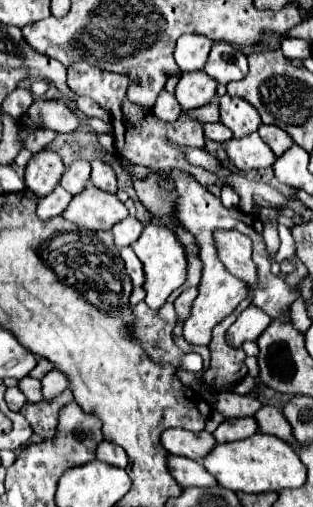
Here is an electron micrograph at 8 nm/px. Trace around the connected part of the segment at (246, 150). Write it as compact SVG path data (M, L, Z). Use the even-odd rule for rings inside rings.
M258 133L226 141L224 151L228 153L232 165L242 173L248 173L252 169L272 167L276 161L276 155L272 153L272 149L266 147L266 143L258 137Z

